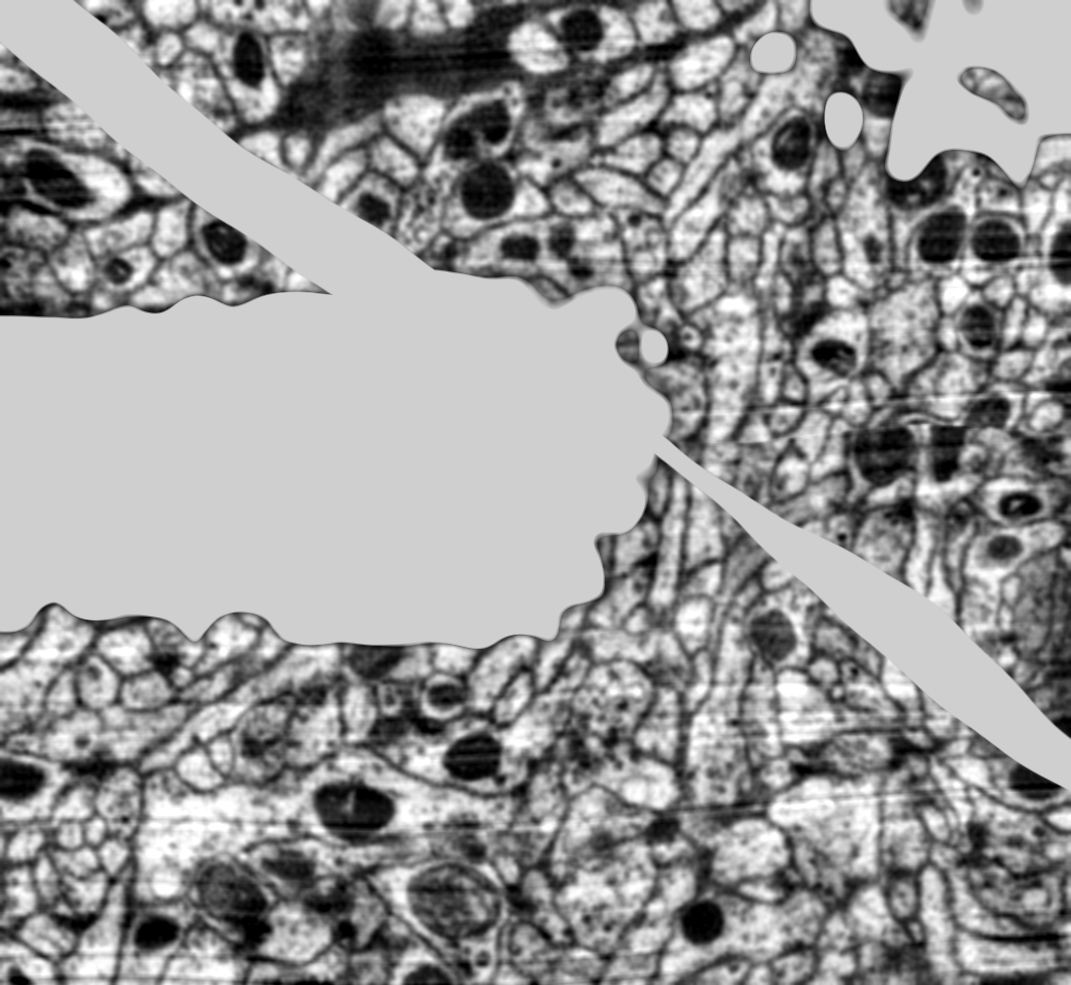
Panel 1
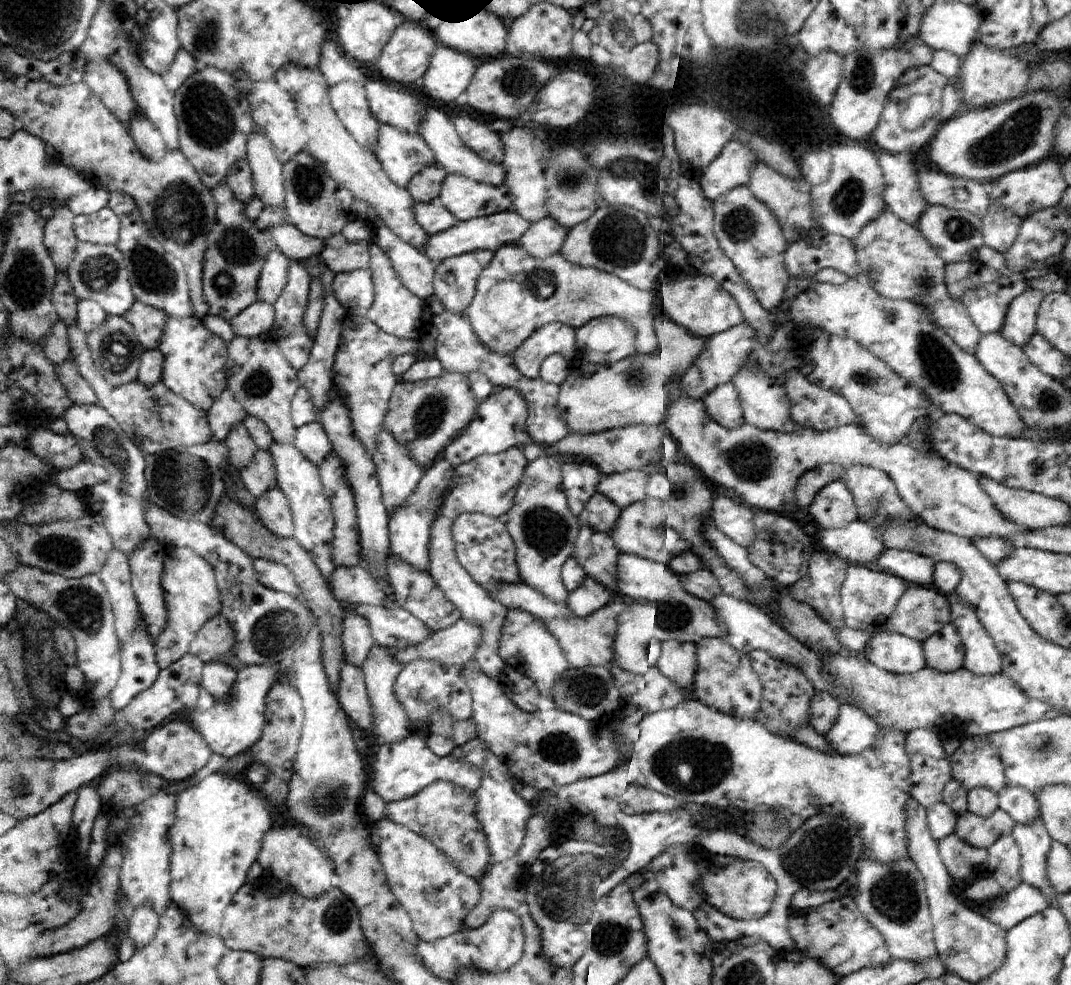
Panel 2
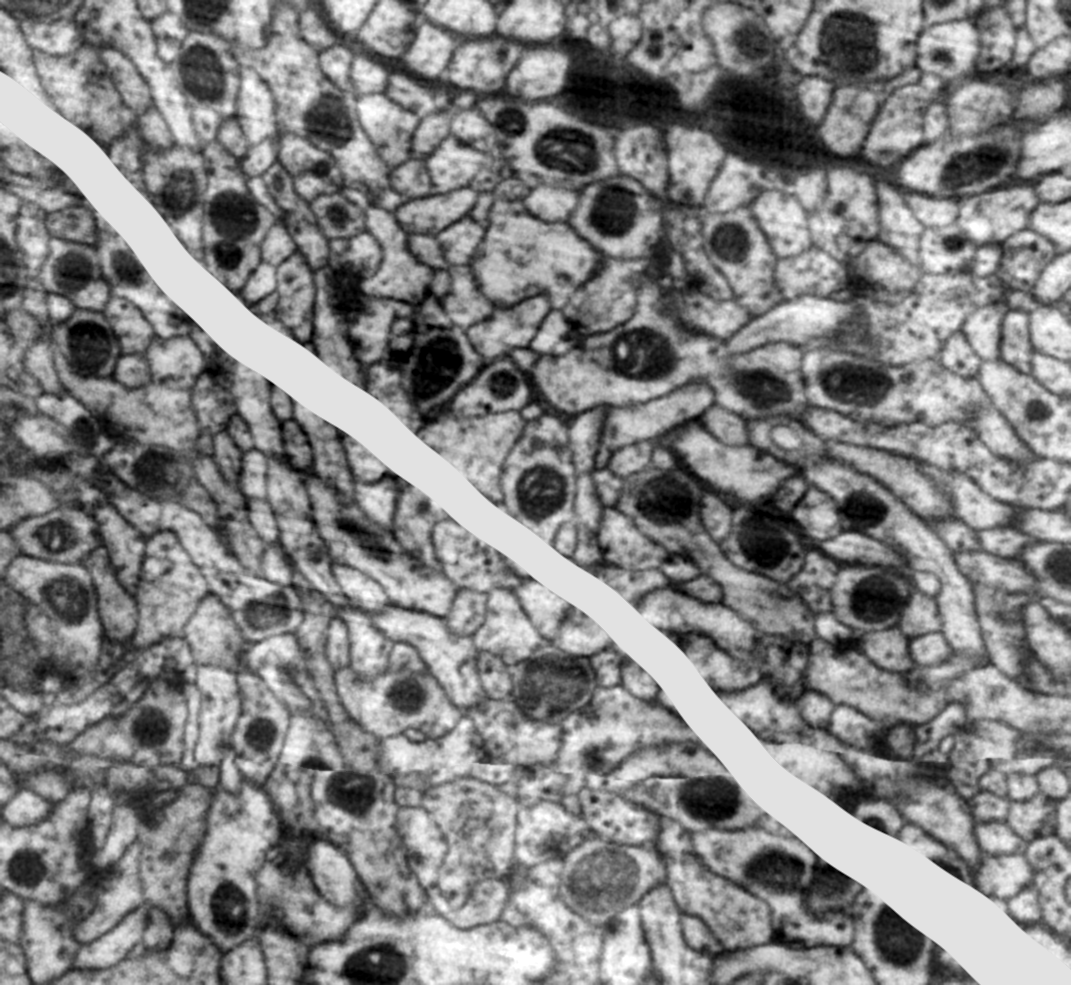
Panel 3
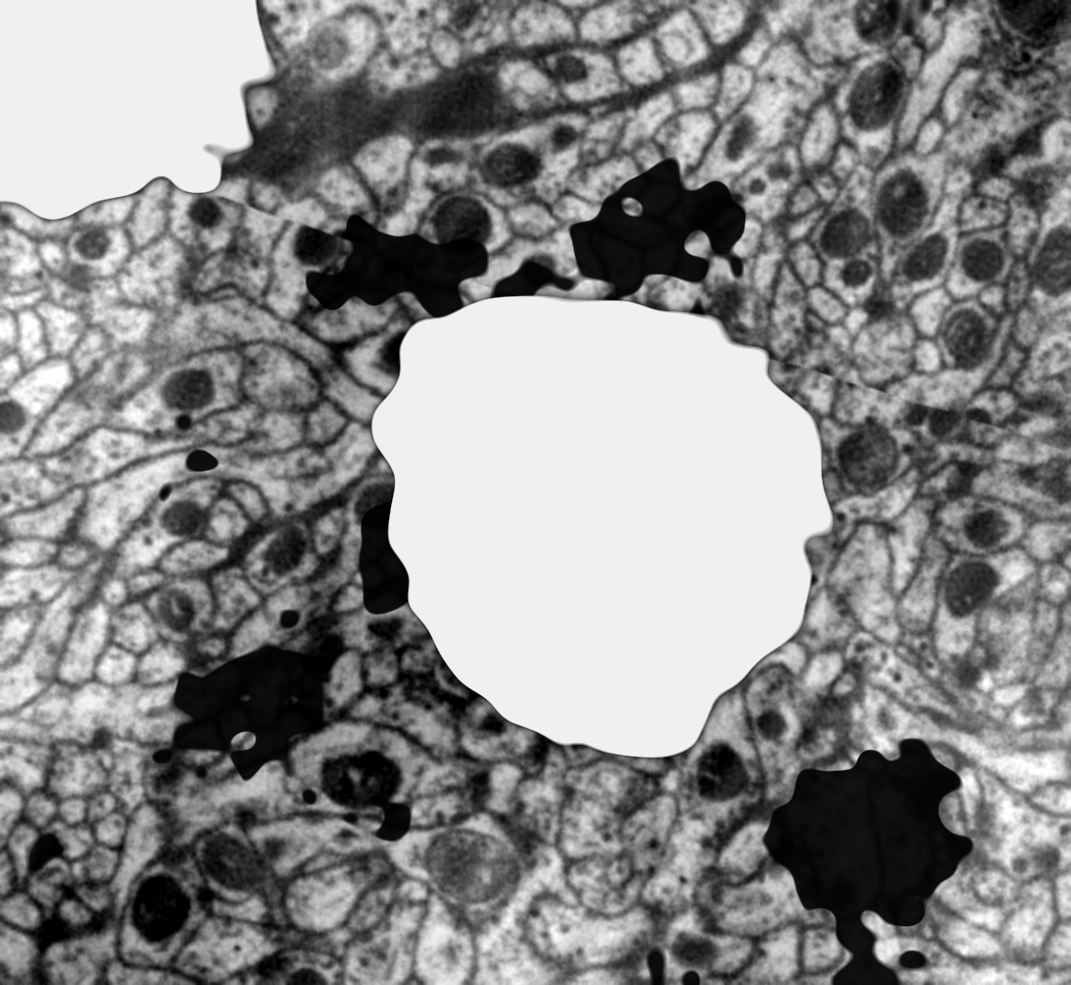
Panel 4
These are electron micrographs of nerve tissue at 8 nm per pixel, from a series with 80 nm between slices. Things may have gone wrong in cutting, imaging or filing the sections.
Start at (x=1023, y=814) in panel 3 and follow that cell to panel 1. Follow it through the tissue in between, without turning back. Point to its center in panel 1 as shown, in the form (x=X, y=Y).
(x=84, y=860)

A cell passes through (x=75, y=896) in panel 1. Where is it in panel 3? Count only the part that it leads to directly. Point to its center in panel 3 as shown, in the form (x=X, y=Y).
(x=995, y=839)

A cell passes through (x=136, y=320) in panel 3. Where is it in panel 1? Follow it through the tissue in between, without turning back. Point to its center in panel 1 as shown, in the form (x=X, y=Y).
(x=951, y=293)

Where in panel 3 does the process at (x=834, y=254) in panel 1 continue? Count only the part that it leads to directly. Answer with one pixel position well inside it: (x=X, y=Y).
(x=278, y=246)

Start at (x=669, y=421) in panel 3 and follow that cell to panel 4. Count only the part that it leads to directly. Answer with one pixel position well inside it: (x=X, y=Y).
(x=197, y=325)

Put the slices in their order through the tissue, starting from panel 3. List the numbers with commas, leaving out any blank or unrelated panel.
3, 4, 2, 1

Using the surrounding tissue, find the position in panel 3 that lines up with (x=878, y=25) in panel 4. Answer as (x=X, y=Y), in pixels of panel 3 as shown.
(x=198, y=7)

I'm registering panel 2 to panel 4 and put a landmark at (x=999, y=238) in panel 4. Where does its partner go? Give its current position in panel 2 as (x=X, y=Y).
(x=84, y=253)

